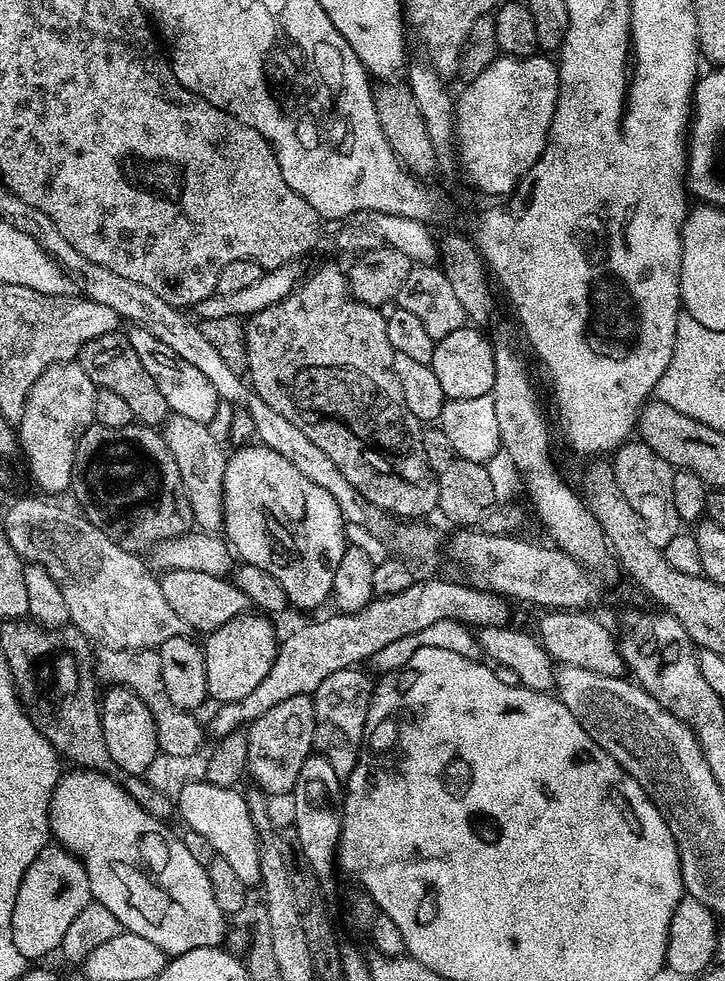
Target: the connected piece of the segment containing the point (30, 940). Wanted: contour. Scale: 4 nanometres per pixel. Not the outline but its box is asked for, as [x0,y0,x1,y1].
[12,843,92,962]

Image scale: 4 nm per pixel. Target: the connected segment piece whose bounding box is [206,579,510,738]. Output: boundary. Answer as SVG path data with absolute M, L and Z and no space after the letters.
M417 579L406 586L402 594L373 598L357 612L337 611L336 616L328 616L325 620L316 620L313 624L294 629L285 640L283 637L279 641L270 674L266 674L266 678L262 678L262 682L258 682L258 686L246 694L246 698L220 704L217 712L206 720L207 735L219 738L241 731L266 714L266 710L278 706L278 702L286 702L286 698L311 696L318 686L322 686L322 682L326 682L326 678L330 678L330 674L334 674L334 670L363 665L371 661L372 656L382 650L382 646L390 646L390 642L398 642L398 638L418 634L426 630L426 626L434 626L434 622L458 620L479 629L486 626L502 628L509 623L510 604L505 597L464 584L455 584L452 580Z

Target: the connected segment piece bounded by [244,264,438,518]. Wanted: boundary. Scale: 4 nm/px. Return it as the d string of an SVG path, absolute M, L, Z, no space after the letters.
M324 264L316 268L312 273L305 275L296 289L282 302L274 302L274 306L266 306L266 310L258 310L253 316L247 317L244 326L246 338L246 350L248 351L248 366L246 369L250 387L270 406L277 414L282 414L286 422L294 422L318 446L330 457L330 462L338 466L338 470L358 489L367 500L382 511L396 518L428 518L431 512L435 513L438 508L438 476L426 462L426 454L422 450L420 433L422 422L406 410L406 398L402 398L402 386L398 386L398 378L394 374L394 358L396 353L390 346L390 338L386 338L386 316L381 309L371 308L352 297L352 289L348 286L348 276L336 264Z

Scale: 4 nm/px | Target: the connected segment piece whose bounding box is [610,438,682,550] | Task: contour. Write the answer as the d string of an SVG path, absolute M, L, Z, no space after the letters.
M639 438L629 439L616 449L610 460L612 473L618 482L618 490L626 494L626 502L634 506L634 514L644 524L646 538L654 542L661 550L668 542L674 540L675 536L682 532L682 521L678 518L678 510L674 510L674 478L673 468L668 465L666 458L658 458L650 446L643 444Z

